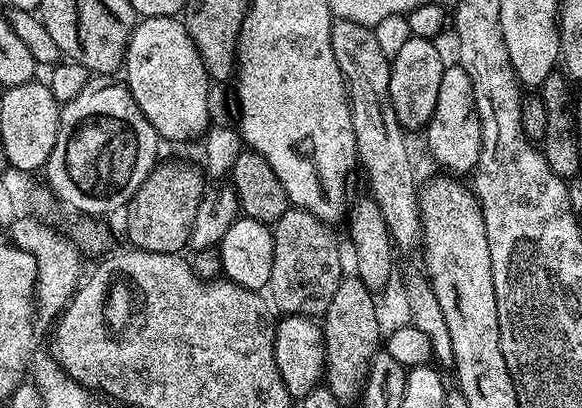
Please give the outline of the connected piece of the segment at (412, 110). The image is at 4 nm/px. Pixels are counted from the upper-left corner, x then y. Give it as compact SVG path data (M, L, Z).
M410 36L402 48L391 56L389 99L396 121L407 132L421 132L435 112L437 94L440 93L441 78L446 60L433 40Z

